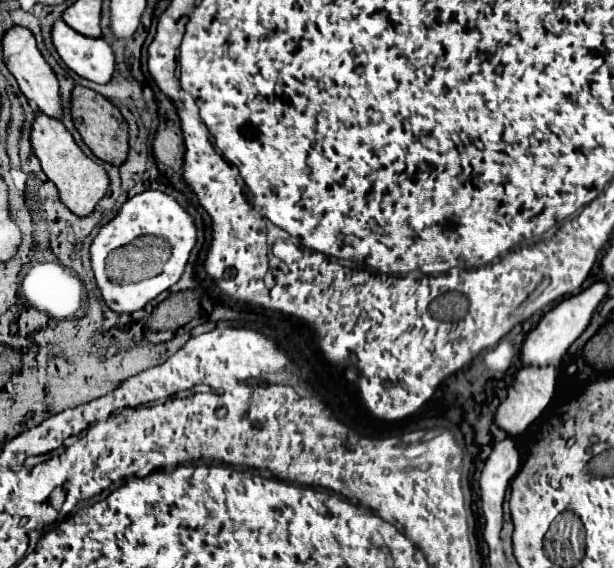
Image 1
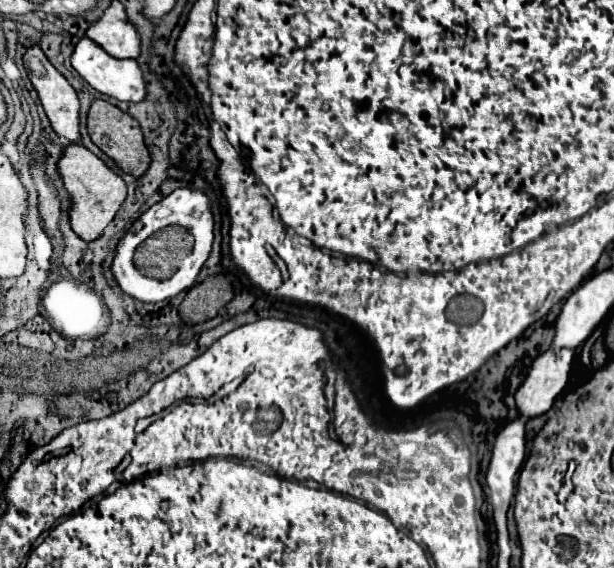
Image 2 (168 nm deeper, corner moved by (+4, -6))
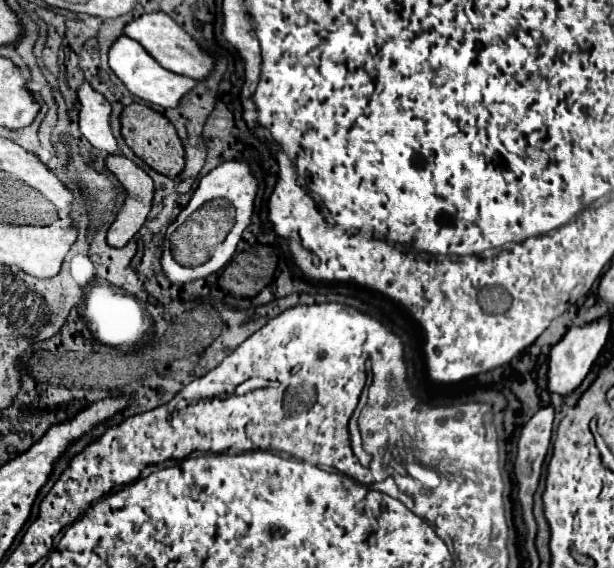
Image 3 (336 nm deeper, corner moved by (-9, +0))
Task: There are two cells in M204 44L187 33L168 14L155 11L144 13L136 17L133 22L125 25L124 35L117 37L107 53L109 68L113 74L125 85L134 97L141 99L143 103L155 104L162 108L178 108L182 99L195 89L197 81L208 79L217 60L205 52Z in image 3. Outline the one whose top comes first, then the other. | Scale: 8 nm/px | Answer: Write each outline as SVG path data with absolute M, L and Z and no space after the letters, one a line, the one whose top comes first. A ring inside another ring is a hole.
M155 11L136 17L133 22L125 25L124 35L140 42L160 66L175 74L184 75L196 81L204 81L214 70L217 60L204 51L204 44L183 30L172 17L164 12Z
M128 36L117 37L107 55L109 68L112 69L113 74L125 85L127 91L141 99L143 103L155 104L166 109L178 108L182 99L197 86L197 81L193 78L175 74L160 66L140 42Z

